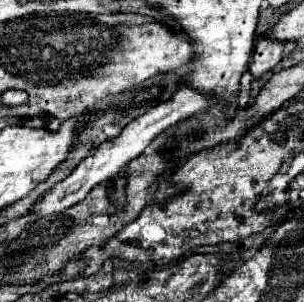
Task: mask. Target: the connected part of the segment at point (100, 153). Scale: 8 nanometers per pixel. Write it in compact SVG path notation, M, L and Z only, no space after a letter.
M184 86L180 88L170 100L154 106L152 110L148 110L146 114L134 118L130 124L126 124L126 128L120 132L118 138L114 140L106 140L102 144L98 144L96 148L90 150L90 154L72 170L72 174L68 178L64 178L62 182L58 182L54 188L50 188L48 192L42 194L42 198L32 206L32 214L34 216L48 216L48 214L58 214L74 204L78 204L80 200L86 198L86 194L92 190L92 186L102 184L104 180L114 178L132 158L136 158L138 154L142 154L142 150L166 128L176 126L178 122L190 118L192 114L198 114L200 110L204 110L208 106L208 98L204 94L198 94L196 90Z

